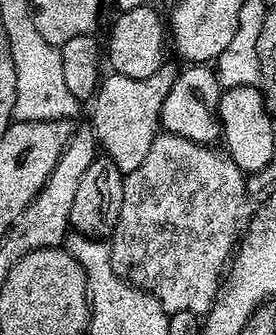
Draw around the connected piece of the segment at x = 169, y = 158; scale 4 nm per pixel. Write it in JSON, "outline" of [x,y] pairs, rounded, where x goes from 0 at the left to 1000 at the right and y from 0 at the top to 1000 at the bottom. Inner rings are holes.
{"outline":[[[583,391],[514,496],[453,522],[442,627],[399,707],[413,806],[489,860],[540,872],[598,931],[699,931],[736,946],[768,922],[819,791],[862,728],[855,666],[884,609],[884,537],[888,516],[830,472],[822,451]]]}

